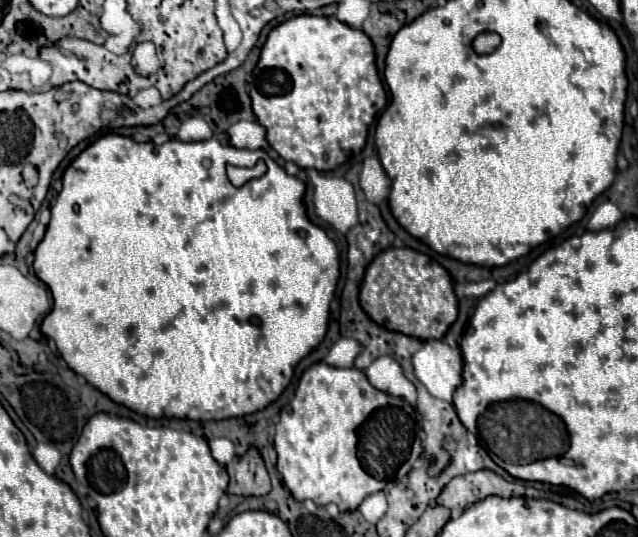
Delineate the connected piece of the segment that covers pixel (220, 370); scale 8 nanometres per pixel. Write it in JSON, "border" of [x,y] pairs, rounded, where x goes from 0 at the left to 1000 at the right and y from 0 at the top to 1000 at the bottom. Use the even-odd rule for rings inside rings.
{"border":[[[169,246],[160,253],[154,263],[147,263],[138,277],[132,277],[116,300],[113,307],[103,315],[100,330],[97,330],[97,356],[91,363],[88,382],[82,385],[82,408],[75,415],[72,438],[66,445],[66,453],[60,456],[56,471],[53,471],[53,505],[56,512],[75,531],[75,538],[82,542],[82,579],[78,587],[72,587],[69,601],[66,601],[66,620],[72,628],[78,628],[88,639],[88,650],[94,654],[94,661],[103,669],[103,676],[110,680],[110,687],[116,687],[119,695],[125,695],[138,713],[144,713],[147,721],[154,721],[160,732],[166,732],[176,747],[197,754],[201,762],[229,773],[229,777],[241,777],[241,780],[313,780],[313,784],[342,784],[342,780],[357,780],[357,777],[379,777],[389,769],[401,769],[408,762],[414,762],[417,754],[423,754],[426,747],[433,747],[439,739],[439,732],[451,721],[458,698],[461,698],[461,683],[467,680],[467,672],[486,657],[492,646],[498,646],[498,639],[508,631],[511,616],[514,616],[514,590],[517,590],[517,561],[524,553],[524,538],[527,527],[533,520],[533,486],[530,486],[530,464],[527,453],[511,438],[511,430],[498,419],[492,419],[483,400],[480,400],[480,382],[476,382],[476,363],[480,363],[480,341],[470,337],[461,326],[451,326],[429,296],[423,296],[423,289],[414,279],[392,279],[392,277],[370,277],[367,270],[357,266],[357,251],[354,248],[335,248],[326,263],[307,263],[307,266],[285,266],[279,259],[266,259],[254,270],[241,270],[241,266],[213,266],[210,259],[201,253]],[[404,296],[414,296],[420,307],[420,318],[414,330],[398,333],[398,341],[386,341],[379,348],[367,348],[357,330],[354,330],[354,307],[364,304],[368,309],[398,309]]]}

